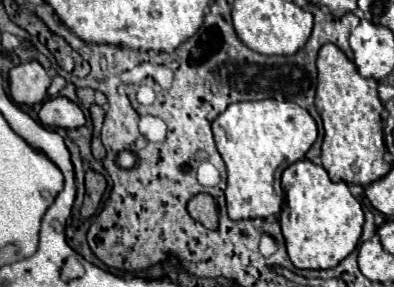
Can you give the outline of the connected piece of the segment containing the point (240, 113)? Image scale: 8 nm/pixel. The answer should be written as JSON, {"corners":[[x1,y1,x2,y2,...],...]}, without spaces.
{"corners":[[244,101,228,105,228,109,214,119,212,131,228,169,228,217,238,221,278,215,282,207,280,173,288,165,304,159,306,151,318,137,312,115,292,101]]}

